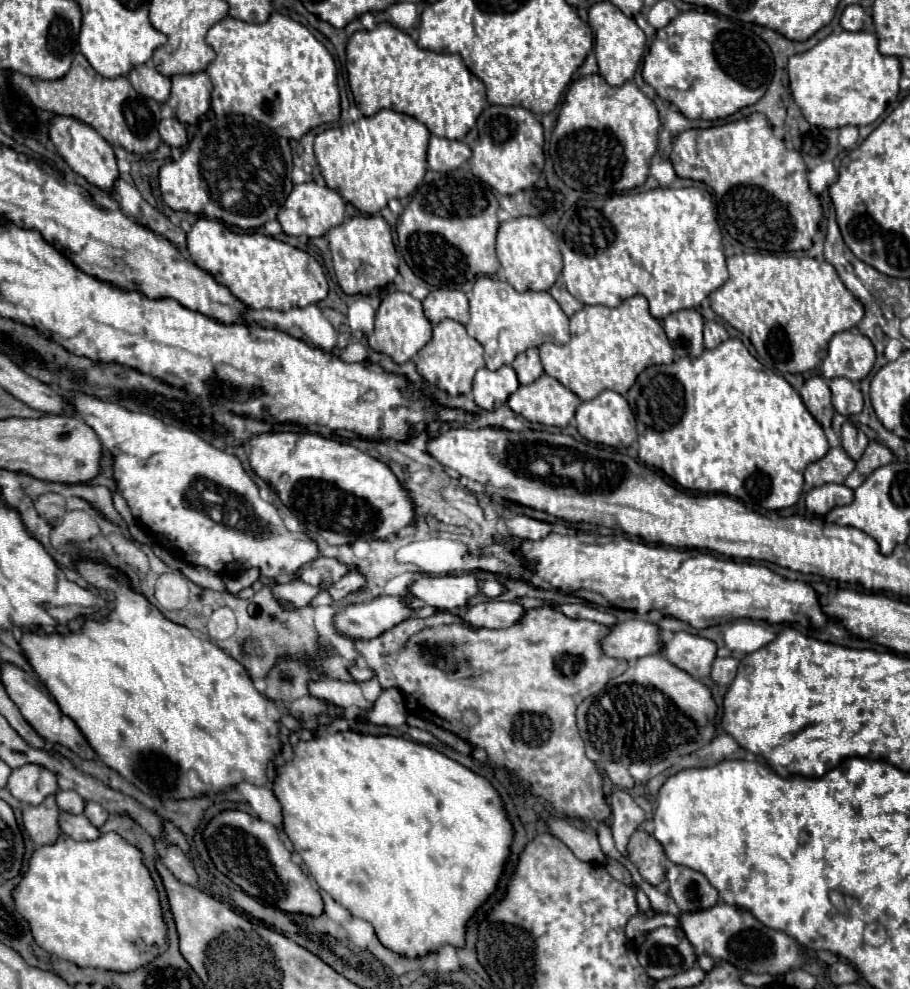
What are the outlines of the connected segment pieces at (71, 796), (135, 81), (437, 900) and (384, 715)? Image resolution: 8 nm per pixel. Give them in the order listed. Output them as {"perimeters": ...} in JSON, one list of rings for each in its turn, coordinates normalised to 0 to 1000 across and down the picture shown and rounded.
{"perimeters":[[[[64,800],[62,802],[62,812],[68,820],[81,822],[81,824],[92,820],[92,808],[84,800]]],[[[156,64],[156,66],[149,66],[143,76],[141,76],[143,84],[147,86],[147,90],[152,94],[156,94],[158,98],[165,98],[174,104],[180,104],[187,96],[187,78],[174,74],[167,66],[163,64]]],[[[345,739],[343,747],[327,749],[321,755],[321,767],[316,771],[303,776],[299,800],[305,808],[305,812],[310,814],[312,842],[321,850],[323,860],[332,867],[338,883],[345,887],[345,891],[352,895],[352,899],[356,899],[360,905],[365,905],[389,927],[409,933],[420,956],[424,956],[433,964],[448,966],[448,968],[468,966],[473,962],[479,962],[486,956],[497,956],[497,958],[510,956],[512,931],[543,903],[547,889],[554,881],[554,873],[558,869],[560,852],[563,852],[563,834],[556,828],[552,810],[549,810],[547,802],[543,800],[543,796],[532,786],[527,786],[521,780],[512,778],[510,774],[497,769],[488,761],[484,761],[470,753],[451,749],[446,745],[400,743],[393,739],[371,739],[367,743],[349,743]]],[[[422,697],[411,711],[409,719],[402,721],[402,727],[411,733],[437,735],[446,731],[446,715],[442,709],[442,701],[437,697]]]]}

